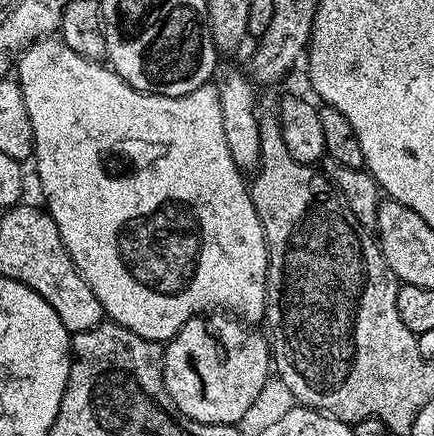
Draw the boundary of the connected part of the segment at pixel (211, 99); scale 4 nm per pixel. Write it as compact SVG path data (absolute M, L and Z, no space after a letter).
M55 35L42 37L40 41L34 41L29 48L18 54L17 69L18 65L19 74L17 74L17 80L19 82L19 90L21 90L23 98L25 99L25 107L29 111L29 123L33 127L33 139L35 140L33 162L35 161L35 169L39 172L39 181L43 184L43 197L47 200L47 205L45 204L46 212L50 213L51 217L57 223L57 231L61 235L61 239L69 251L71 262L75 265L75 269L81 276L83 276L85 283L89 283L93 295L97 295L97 299L101 303L104 314L106 314L114 324L125 327L150 341L166 343L178 333L180 327L182 327L182 325L191 317L197 317L206 314L208 311L214 310L211 309L214 305L224 305L224 307L227 308L224 310L227 311L235 311L231 309L237 308L238 305L251 305L251 309L255 313L259 313L262 309L265 309L265 302L267 299L267 263L269 260L267 255L267 240L265 239L263 224L257 215L255 204L251 198L251 190L248 182L246 180L243 182L243 177L245 177L244 170L239 169L235 160L231 158L229 143L225 141L225 123L221 123L221 99L219 98L218 84L208 83L202 85L201 87L197 87L197 91L189 91L180 97L162 97L156 93L137 91L129 83L125 83L125 79L118 77L114 69L108 67L106 64L90 61L88 57L82 57L77 51L73 51L70 47L63 44L62 40Z

